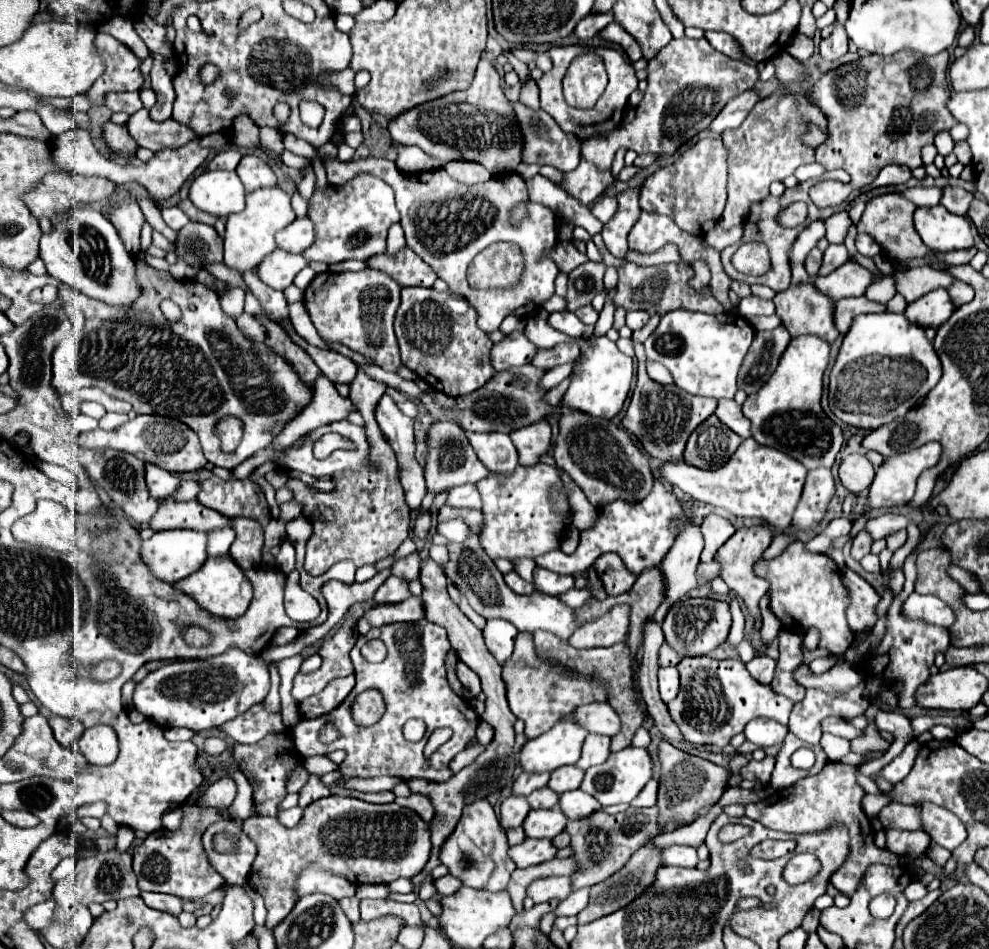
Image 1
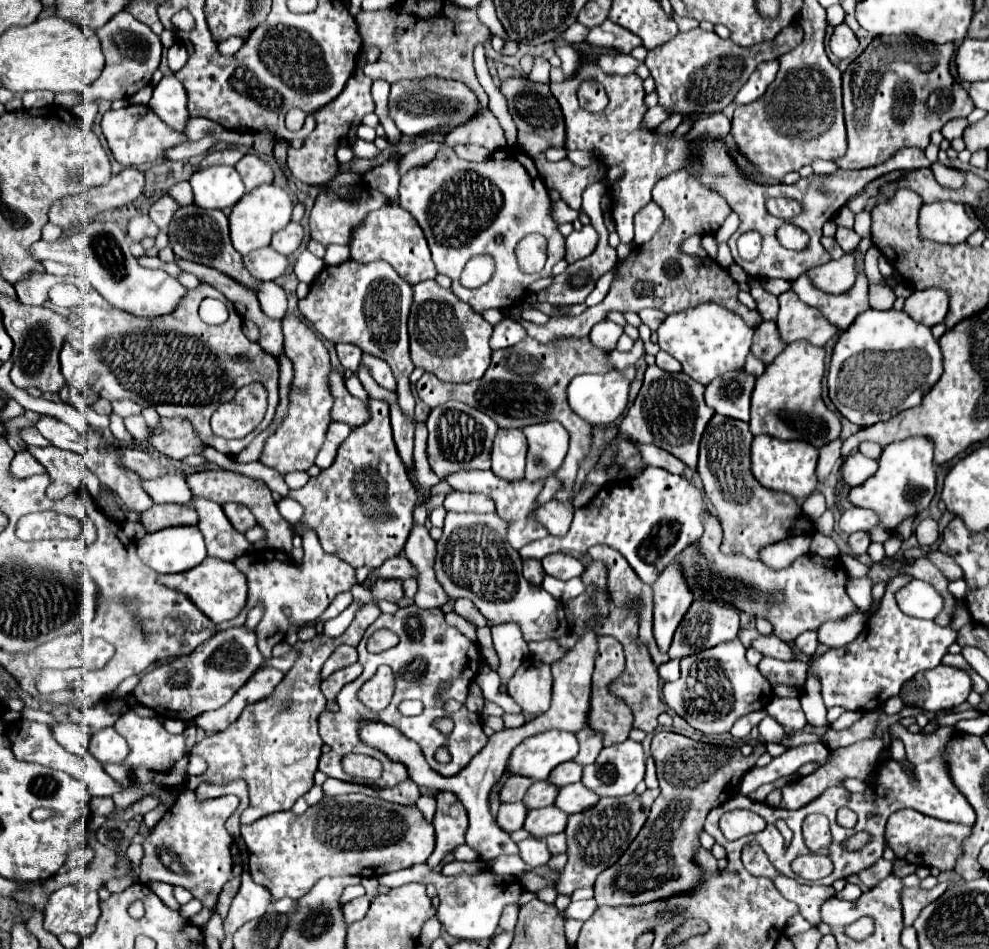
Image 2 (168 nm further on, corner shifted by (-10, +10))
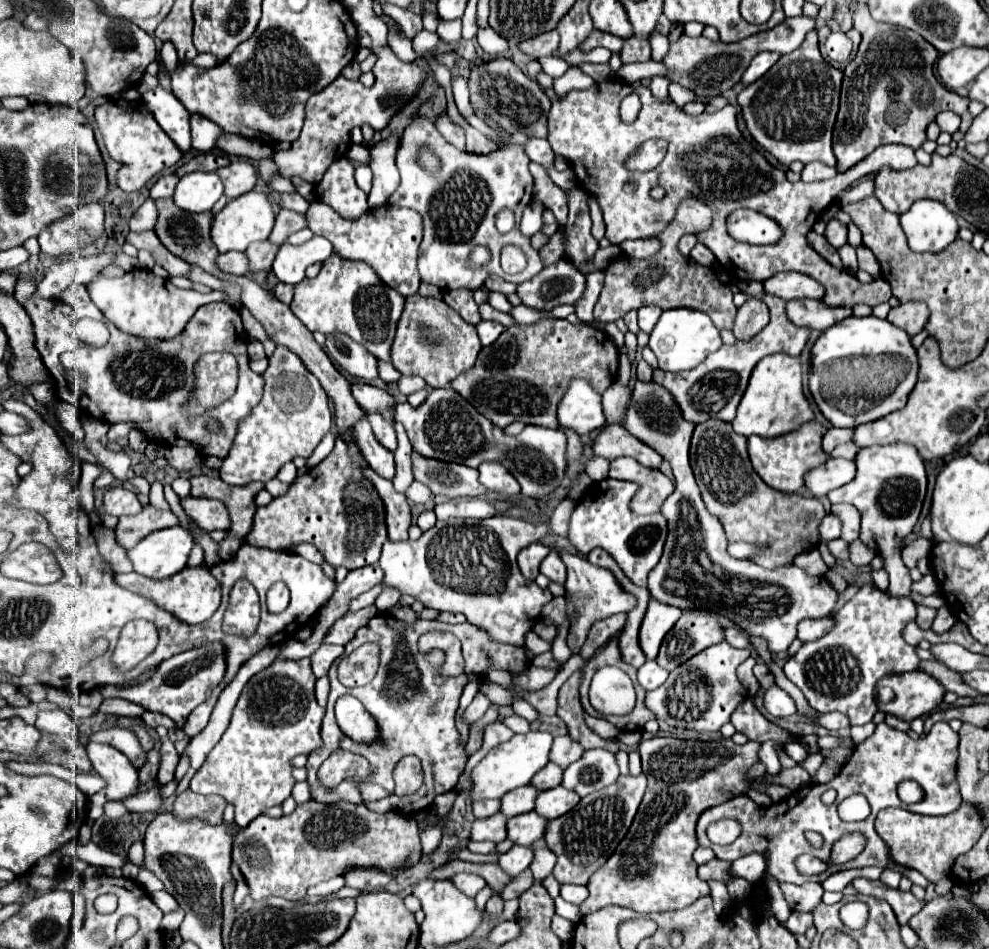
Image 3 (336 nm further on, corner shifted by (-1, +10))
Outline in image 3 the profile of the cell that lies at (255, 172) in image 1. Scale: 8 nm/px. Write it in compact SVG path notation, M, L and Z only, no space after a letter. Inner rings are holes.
M246 159L232 161L230 165L218 169L216 173L222 177L224 195L228 199L236 199L236 197L252 191L254 185L256 185L256 177L258 177L254 165L250 161L246 161Z

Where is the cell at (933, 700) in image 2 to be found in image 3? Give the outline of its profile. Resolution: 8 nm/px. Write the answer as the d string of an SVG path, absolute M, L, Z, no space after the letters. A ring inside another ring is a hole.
M910 671L890 675L878 681L876 701L878 709L892 713L904 721L928 715L944 701L946 689L924 671Z

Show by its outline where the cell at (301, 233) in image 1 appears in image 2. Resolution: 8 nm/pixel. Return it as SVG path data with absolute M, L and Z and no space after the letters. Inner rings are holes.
M289 223L285 229L281 229L279 233L275 233L273 237L271 237L271 247L277 251L277 253L281 253L281 255L285 255L285 257L289 257L289 255L293 255L297 249L299 249L299 245L301 245L301 239L303 239L303 225L301 223Z

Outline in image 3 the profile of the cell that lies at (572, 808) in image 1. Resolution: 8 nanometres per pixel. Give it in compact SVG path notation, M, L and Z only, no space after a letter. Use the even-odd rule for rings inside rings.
M562 785L542 791L536 799L536 813L544 815L546 819L556 819L564 813L568 813L572 807L576 807L580 801L580 797L574 791L564 789Z

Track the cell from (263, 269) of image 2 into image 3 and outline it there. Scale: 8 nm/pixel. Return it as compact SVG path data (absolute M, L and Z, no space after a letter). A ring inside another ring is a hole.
M230 251L230 253L220 255L218 267L226 273L232 273L232 275L250 275L252 273L246 253L238 253L238 251Z

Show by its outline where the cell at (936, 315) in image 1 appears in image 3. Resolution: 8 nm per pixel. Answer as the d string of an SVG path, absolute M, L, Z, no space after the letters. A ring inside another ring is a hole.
M908 301L908 303L900 303L898 307L890 309L888 319L896 325L906 329L910 335L916 335L924 329L926 321L928 321L928 305L924 301Z

